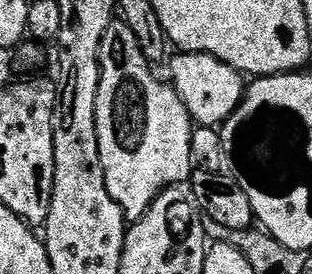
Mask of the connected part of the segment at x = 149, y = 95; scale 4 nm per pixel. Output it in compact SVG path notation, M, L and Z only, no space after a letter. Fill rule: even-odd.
M108 45L100 48L96 105L98 148L110 196L124 210L125 219L135 220L141 218L165 190L191 179L194 119L167 81L152 78L151 69L140 70L142 58L139 53L133 52L124 71L120 71L120 50Z

